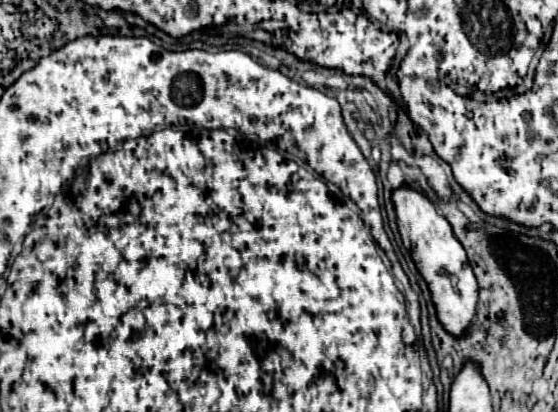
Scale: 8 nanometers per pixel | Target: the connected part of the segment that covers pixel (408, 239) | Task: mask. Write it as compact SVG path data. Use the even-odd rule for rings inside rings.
M403 185L399 189L393 189L391 199L395 205L397 227L399 227L403 245L409 249L419 273L429 285L431 299L435 303L439 321L449 333L461 335L473 321L475 305L477 305L477 291L479 291L473 269L469 267L465 249L453 235L449 221L437 211L437 207L431 203L431 199L421 189Z

